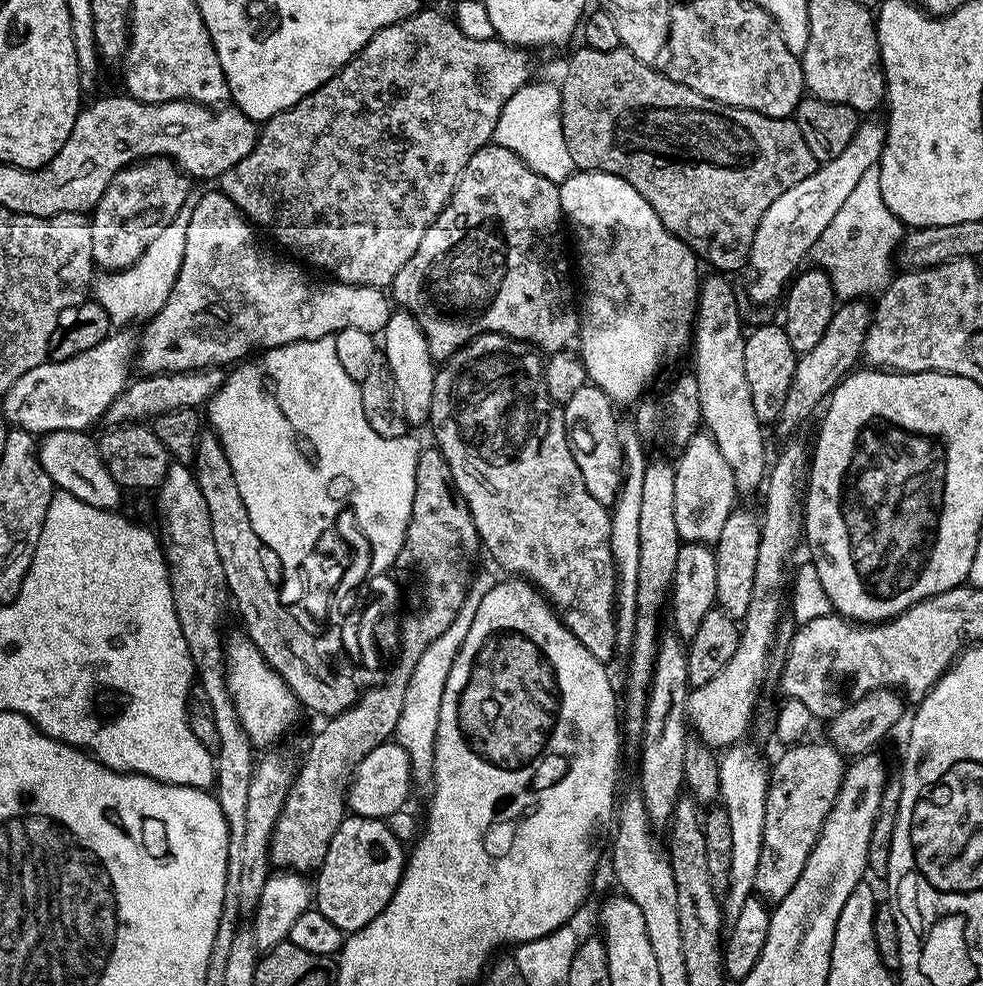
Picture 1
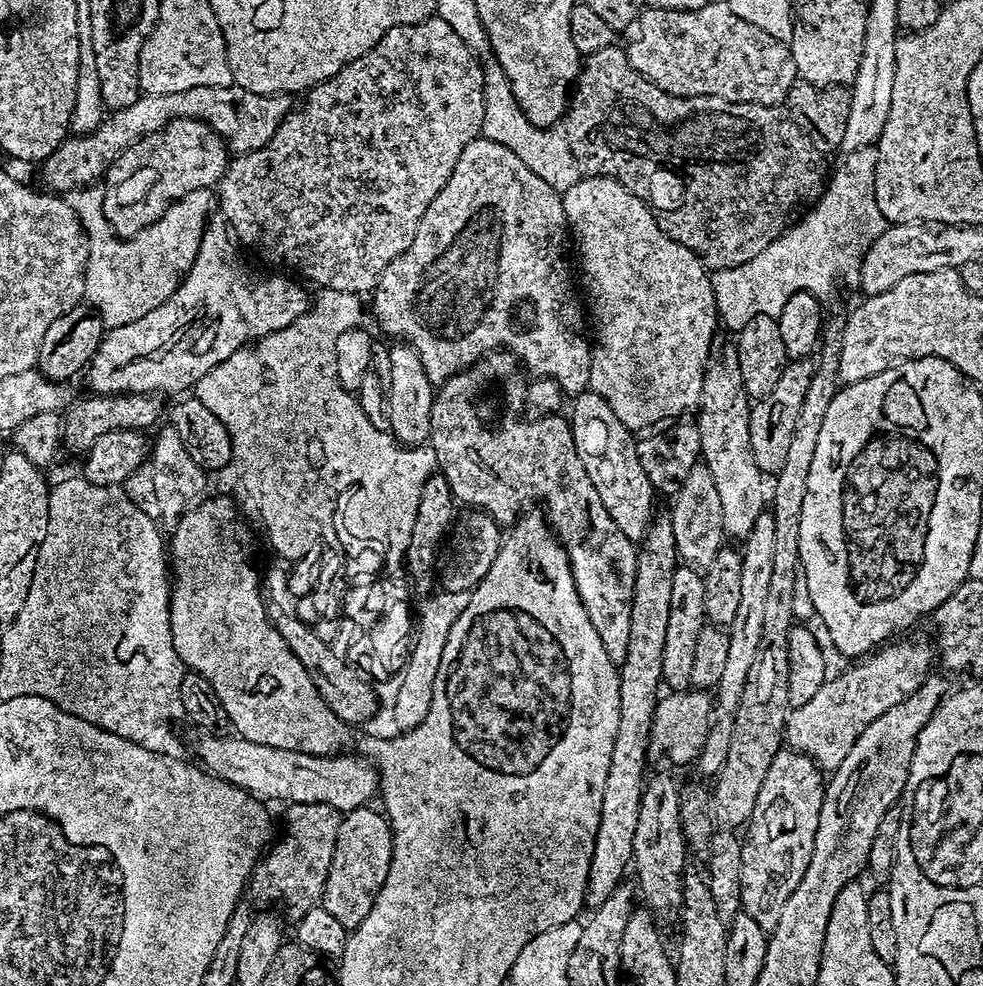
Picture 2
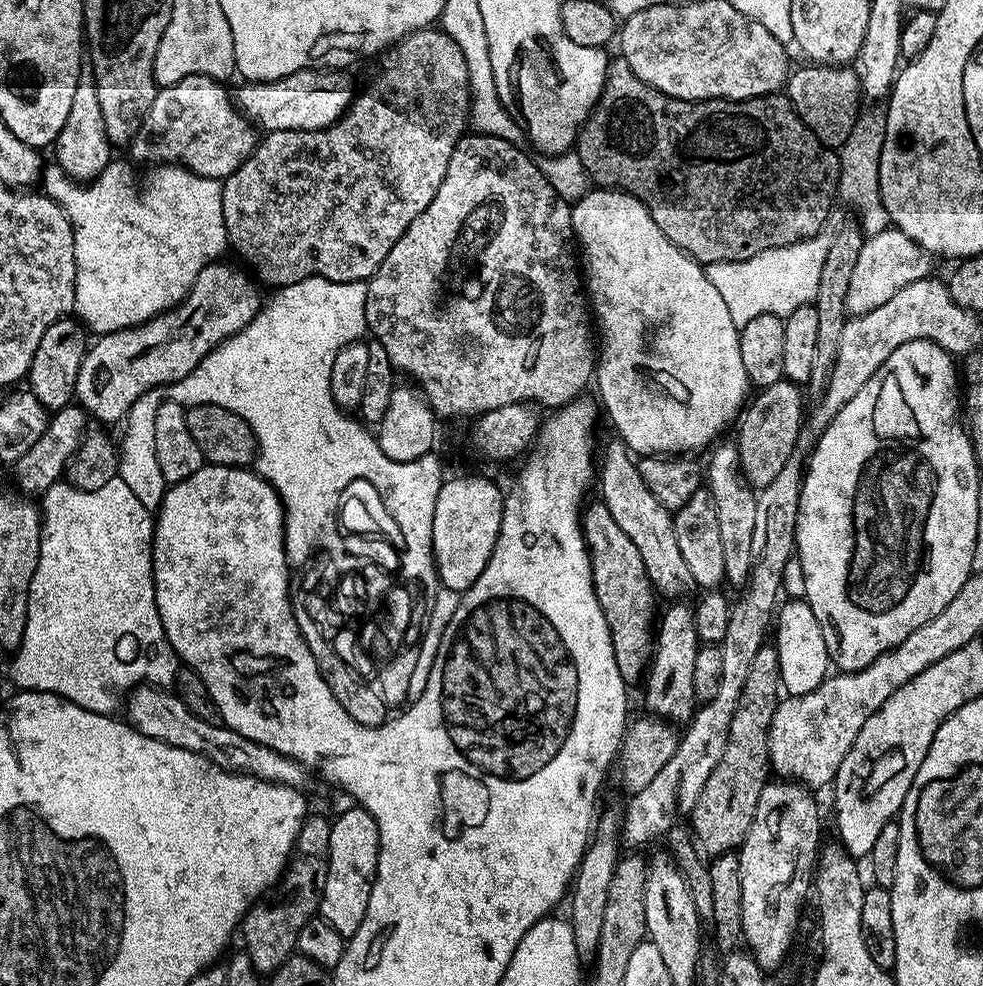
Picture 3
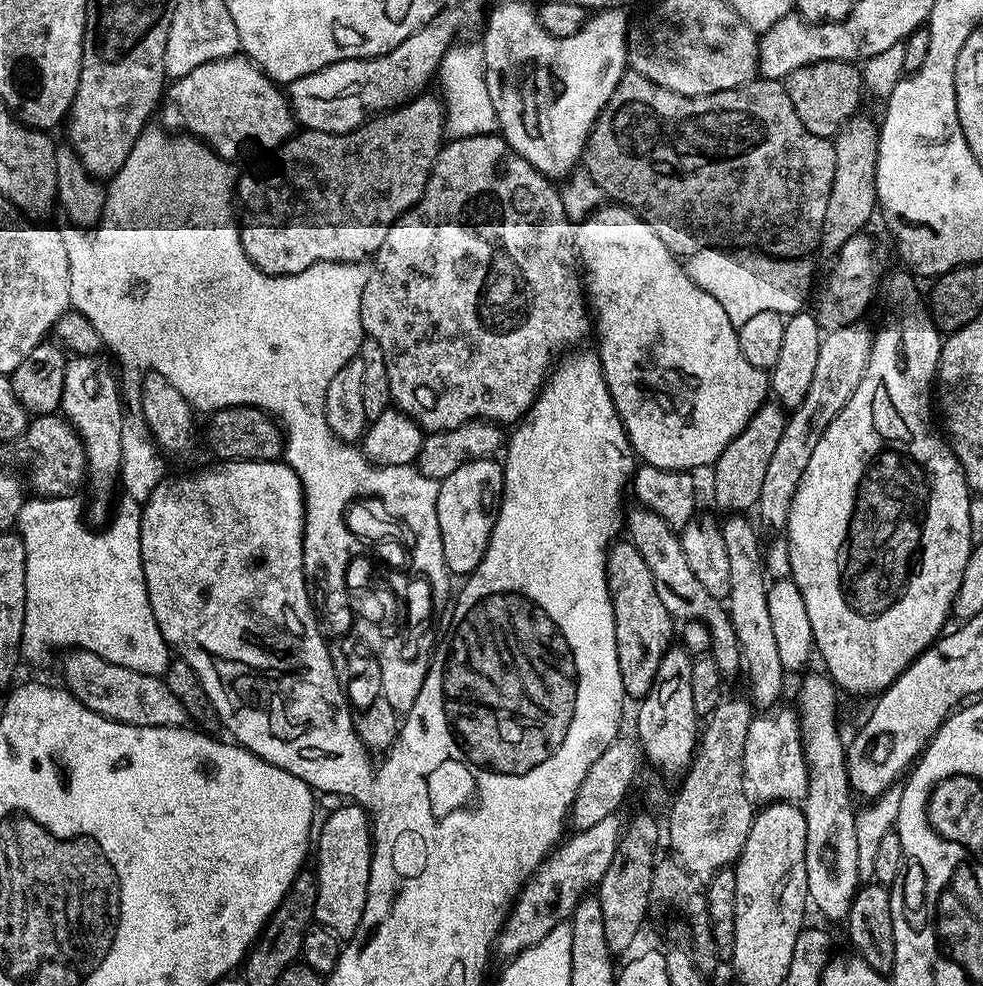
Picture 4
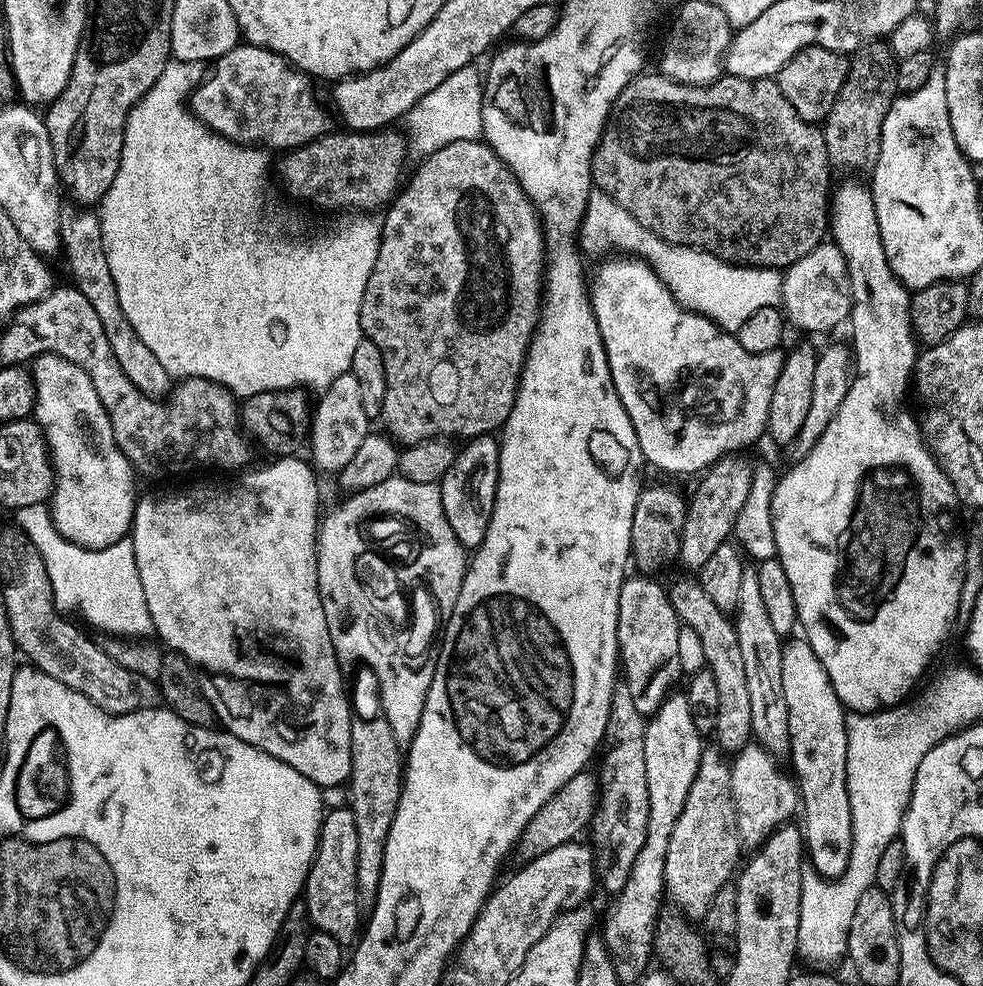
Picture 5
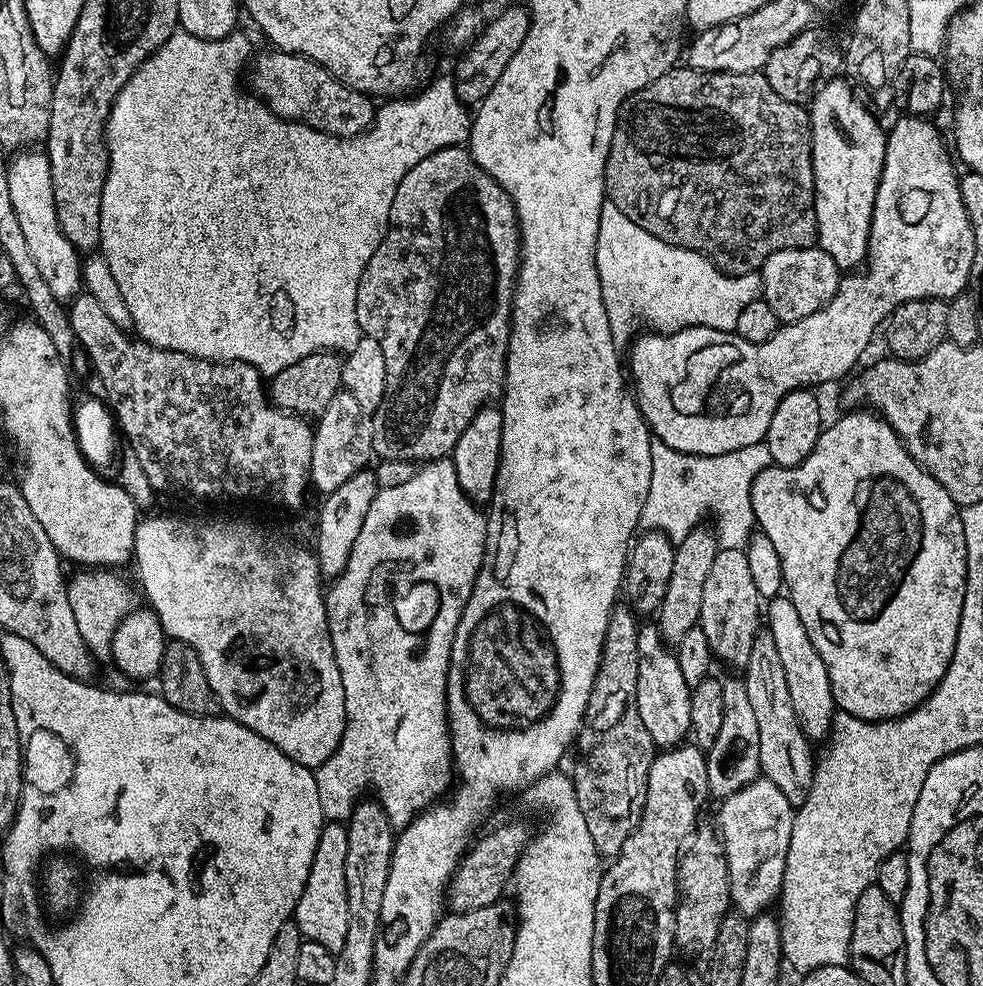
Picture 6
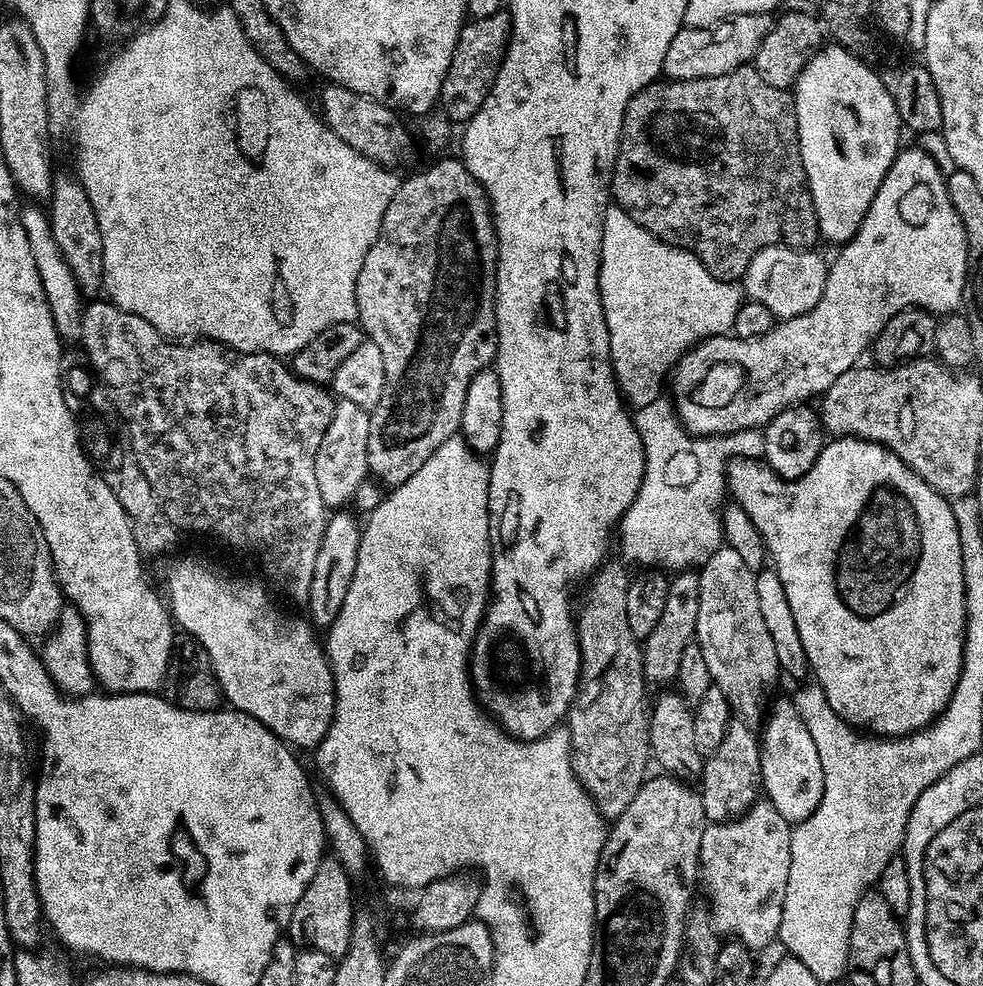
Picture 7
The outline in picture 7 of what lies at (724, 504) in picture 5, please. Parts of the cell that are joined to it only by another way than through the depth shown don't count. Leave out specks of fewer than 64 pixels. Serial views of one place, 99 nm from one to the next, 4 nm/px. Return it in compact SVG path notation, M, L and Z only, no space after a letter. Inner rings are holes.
M685 570L675 573L669 579L668 589L666 590L666 603L662 609L662 614L658 618L658 623L654 626L654 630L650 630L650 634L642 641L642 651L644 654L644 678L649 685L664 684L660 686L668 686L673 683L678 674L678 665L682 658L682 653L686 651L686 646L693 643L696 627L698 626L698 590L700 589L700 574L696 570Z

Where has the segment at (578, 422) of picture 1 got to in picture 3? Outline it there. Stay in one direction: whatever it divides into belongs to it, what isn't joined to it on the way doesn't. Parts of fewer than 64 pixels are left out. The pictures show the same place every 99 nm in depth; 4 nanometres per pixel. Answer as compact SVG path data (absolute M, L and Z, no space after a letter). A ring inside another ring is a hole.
M612 438L608 444L608 449L604 452L604 457L598 460L598 484L600 480L599 499L610 510L610 518L634 542L642 562L646 566L648 581L653 589L661 597L668 598L688 598L691 592L697 591L694 574L690 574L690 568L682 559L682 550L678 547L678 537L674 535L673 513L668 511L644 482L642 476L636 469L636 460L633 453L624 446L623 440ZM661 592L661 593L660 593Z

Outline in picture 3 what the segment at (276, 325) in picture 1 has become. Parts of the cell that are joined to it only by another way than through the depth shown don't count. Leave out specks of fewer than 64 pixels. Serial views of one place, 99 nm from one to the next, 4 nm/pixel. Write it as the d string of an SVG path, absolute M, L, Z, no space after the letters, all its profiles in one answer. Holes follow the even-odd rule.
M209 262L192 283L192 289L181 299L175 308L152 317L134 328L124 328L120 332L110 332L96 338L96 342L85 351L74 382L73 395L85 413L104 424L123 421L139 396L155 389L155 384L171 386L186 377L200 364L207 352L218 347L247 326L262 307L261 289L251 275L243 276L236 268L225 262Z

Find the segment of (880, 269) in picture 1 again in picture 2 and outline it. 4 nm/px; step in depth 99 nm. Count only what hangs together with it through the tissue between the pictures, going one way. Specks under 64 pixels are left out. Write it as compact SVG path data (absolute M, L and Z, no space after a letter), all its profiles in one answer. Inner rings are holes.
M875 146L863 148L847 153L843 159L840 169L833 178L831 175L818 203L813 207L817 208L801 224L793 223L783 236L762 250L758 258L750 258L750 262L742 262L742 266L718 268L711 273L716 311L723 327L725 324L732 334L740 333L751 320L759 316L778 318L782 314L782 306L790 302L795 292L810 292L817 298L825 298L835 290L836 276L853 286L859 285L864 256L886 227L882 210L878 210L878 202L874 198L874 170L878 166L878 150Z

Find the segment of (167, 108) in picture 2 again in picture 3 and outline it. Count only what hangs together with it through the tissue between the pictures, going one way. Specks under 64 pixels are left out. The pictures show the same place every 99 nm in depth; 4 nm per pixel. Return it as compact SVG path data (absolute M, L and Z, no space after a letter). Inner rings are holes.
M305 70L281 80L248 82L234 92L239 111L265 133L322 130L335 124L354 104L352 80L344 70Z

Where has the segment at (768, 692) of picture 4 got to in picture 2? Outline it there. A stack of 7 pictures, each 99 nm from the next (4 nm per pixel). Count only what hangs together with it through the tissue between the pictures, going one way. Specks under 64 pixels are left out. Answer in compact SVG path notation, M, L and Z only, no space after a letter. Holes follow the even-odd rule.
M728 346L724 357L711 365L704 377L704 394L698 409L700 429L700 454L703 467L710 470L718 498L722 502L722 526L725 537L737 536L740 542L748 539L758 514L766 511L766 474L754 462L754 450L750 446L750 414L752 404L742 382L742 370L738 366L735 347Z

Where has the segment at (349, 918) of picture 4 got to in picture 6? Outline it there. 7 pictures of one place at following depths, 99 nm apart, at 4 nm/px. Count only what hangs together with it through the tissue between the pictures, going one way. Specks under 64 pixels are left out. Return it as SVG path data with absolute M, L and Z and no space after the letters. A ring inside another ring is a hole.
M340 822L325 823L318 834L318 846L314 850L314 862L310 862L310 874L306 886L296 903L294 922L301 937L310 942L319 942L326 950L338 953L346 942L346 838L347 827Z

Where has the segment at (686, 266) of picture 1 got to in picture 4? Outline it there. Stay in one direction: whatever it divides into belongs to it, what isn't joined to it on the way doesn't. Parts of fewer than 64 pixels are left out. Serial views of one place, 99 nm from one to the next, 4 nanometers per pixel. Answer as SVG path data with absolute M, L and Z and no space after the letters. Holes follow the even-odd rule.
M601 207L587 220L579 221L574 228L574 239L578 260L582 265L582 287L586 293L587 303L590 305L591 315L594 317L594 332L600 335L598 355L604 371L604 381L610 390L610 398L614 402L616 412L624 424L624 432L628 435L628 441L632 443L633 453L650 466L683 472L704 468L707 464L708 467L715 465L725 446L743 430L746 422L750 422L750 418L754 418L754 414L769 399L769 389L767 387L748 388L752 384L752 379L758 376L758 370L750 366L746 358L742 358L742 350L738 346L736 337L737 325L732 324L730 318L726 318L726 310L722 310L722 302L710 298L706 290L702 290L689 278L687 267L668 249L666 242L662 242L662 238L658 238L658 234L650 230L650 226L641 216L637 216L631 208L608 207L612 208Z

